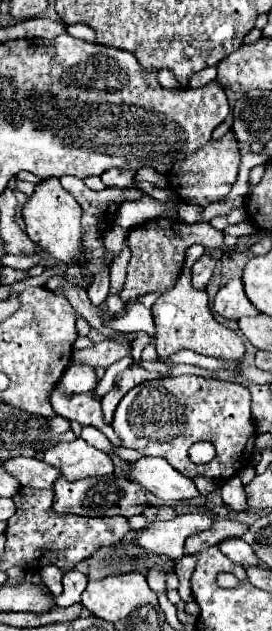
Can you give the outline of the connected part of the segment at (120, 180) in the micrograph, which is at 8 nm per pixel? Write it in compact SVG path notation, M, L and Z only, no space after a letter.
M107 170L101 174L101 180L105 186L121 186L125 188L127 184L131 184L135 178L135 170Z

